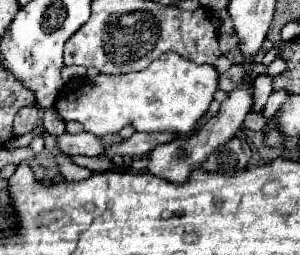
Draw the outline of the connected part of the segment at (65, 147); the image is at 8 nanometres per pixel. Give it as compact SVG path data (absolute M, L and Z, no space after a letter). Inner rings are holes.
M63 133L63 135L59 135L59 147L69 157L73 157L73 155L99 157L105 151L103 139L97 135L91 135L91 133L79 133L79 135Z

